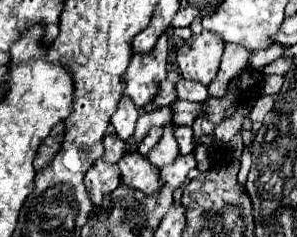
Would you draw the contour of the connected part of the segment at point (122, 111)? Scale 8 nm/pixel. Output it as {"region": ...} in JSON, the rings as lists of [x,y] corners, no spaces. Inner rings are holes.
{"region":[[[123,97],[117,105],[115,115],[111,117],[111,125],[115,127],[119,139],[129,141],[133,137],[137,117],[139,117],[139,109],[135,109],[135,105],[131,105],[131,101],[127,101],[127,97]]]}

